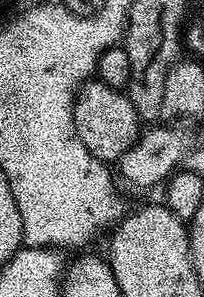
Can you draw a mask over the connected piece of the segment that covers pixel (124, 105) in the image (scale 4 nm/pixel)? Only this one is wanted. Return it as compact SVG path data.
M100 80L87 81L79 88L71 113L75 116L75 132L79 132L83 148L100 162L120 163L121 157L137 143L139 119L124 89L109 87Z

